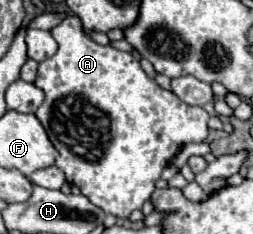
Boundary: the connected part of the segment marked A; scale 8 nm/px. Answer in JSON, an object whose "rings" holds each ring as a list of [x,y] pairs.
{"rings":[[[68,16],[50,32],[58,42],[58,52],[40,62],[34,84],[46,94],[46,100],[36,110],[36,116],[58,150],[56,166],[66,174],[70,184],[78,186],[82,194],[90,198],[92,204],[100,206],[106,214],[128,218],[130,212],[142,208],[142,204],[150,200],[152,192],[156,190],[154,182],[160,178],[162,170],[168,166],[178,148],[188,142],[206,140],[210,116],[204,108],[188,106],[170,90],[160,88],[140,68],[138,60],[130,52],[96,44],[84,34],[78,16]]]}

